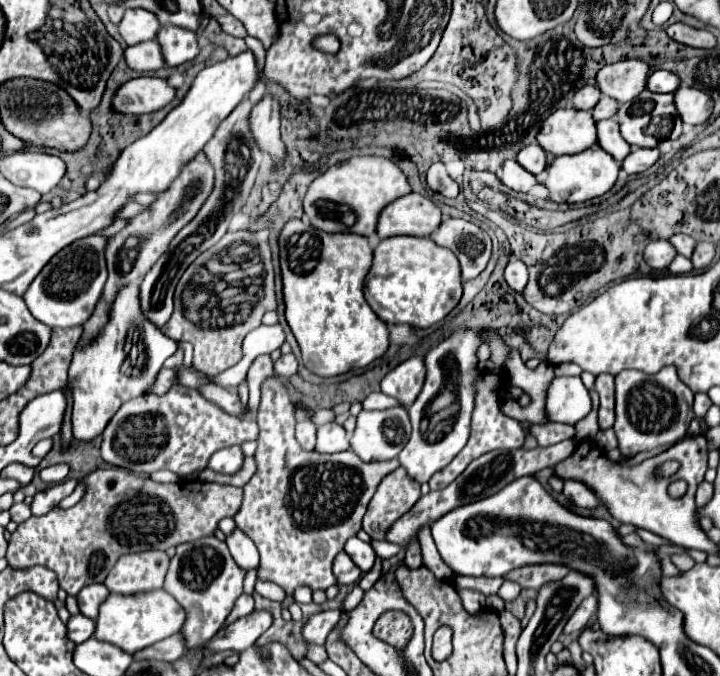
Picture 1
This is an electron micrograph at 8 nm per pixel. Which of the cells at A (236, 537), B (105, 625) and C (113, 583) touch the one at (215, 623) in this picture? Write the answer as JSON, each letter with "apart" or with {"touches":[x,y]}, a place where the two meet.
{"A":{"touches":[233,557]},"B":{"touches":[179,604]},"C":{"touches":[166,572]}}

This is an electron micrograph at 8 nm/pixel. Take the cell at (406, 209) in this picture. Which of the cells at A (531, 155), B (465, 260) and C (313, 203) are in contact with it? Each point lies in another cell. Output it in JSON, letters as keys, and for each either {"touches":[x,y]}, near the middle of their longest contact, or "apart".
{"A":"apart","B":{"touches":[435,229]},"C":{"touches":[385,207]}}

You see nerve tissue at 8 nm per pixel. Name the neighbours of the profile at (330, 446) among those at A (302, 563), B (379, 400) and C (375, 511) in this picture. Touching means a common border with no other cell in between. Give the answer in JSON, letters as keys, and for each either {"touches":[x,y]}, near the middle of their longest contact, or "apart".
{"A":{"touches":[330,453]},"B":"apart","C":"apart"}

